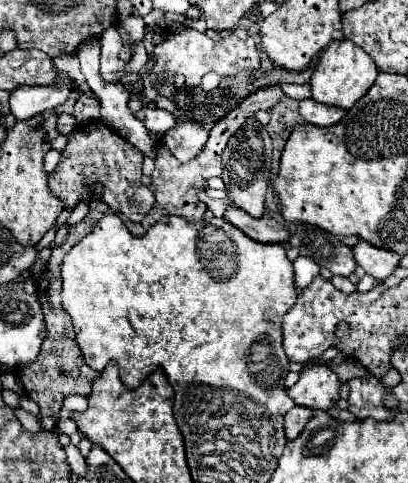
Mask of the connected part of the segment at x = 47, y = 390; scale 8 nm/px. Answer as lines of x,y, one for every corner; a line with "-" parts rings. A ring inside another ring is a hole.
95,197
91,199
91,211
89,215
71,227
69,231
69,239
55,247
53,253
51,253
51,259
47,263
47,269
43,271
43,275
39,277
39,285
37,285
37,293
41,305
43,305
44,318
47,323
47,339
43,343
43,349
37,357
35,363
31,365
19,365
17,367
17,375
19,375
19,381
23,383
27,395
41,407
41,413
43,415
55,415
59,413
61,409
61,403
65,399
65,395
71,395
71,393
85,393
89,391
89,385
93,383
95,377
99,377
97,371
93,371
85,359
81,357
75,341
73,341
73,331
71,331
71,321
69,321
69,315
63,311
61,305
61,289
62,279
60,276
61,263
63,263
63,257
69,253
69,249
79,243
87,233
93,231
93,227
97,225
97,221
101,219
101,207
95,207

